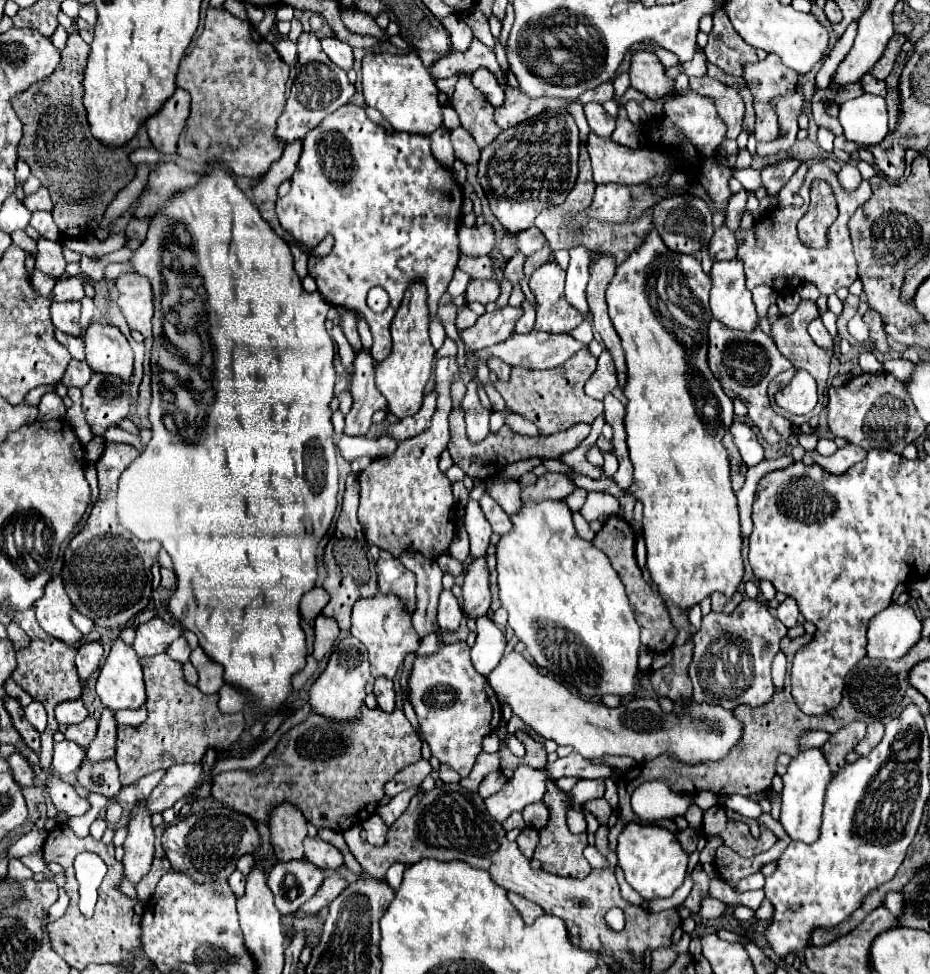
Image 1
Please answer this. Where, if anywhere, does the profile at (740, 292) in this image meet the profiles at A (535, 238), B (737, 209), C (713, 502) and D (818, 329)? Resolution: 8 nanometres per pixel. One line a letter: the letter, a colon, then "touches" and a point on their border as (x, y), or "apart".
A: apart
B: apart
C: touches (709, 297)
D: apart

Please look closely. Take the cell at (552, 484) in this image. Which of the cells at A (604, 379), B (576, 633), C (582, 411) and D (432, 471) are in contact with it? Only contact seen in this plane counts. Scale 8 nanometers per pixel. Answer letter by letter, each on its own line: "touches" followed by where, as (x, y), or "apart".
A: apart
B: touches (543, 499)
C: apart
D: apart

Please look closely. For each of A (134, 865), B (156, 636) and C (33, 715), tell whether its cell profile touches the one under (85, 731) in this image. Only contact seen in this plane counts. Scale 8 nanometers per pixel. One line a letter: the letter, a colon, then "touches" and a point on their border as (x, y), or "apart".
A: apart
B: apart
C: apart

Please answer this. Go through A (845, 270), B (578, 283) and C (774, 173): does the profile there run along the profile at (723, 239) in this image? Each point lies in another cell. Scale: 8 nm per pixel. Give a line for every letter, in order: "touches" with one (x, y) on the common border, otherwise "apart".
A: touches (736, 244)
B: apart
C: apart

